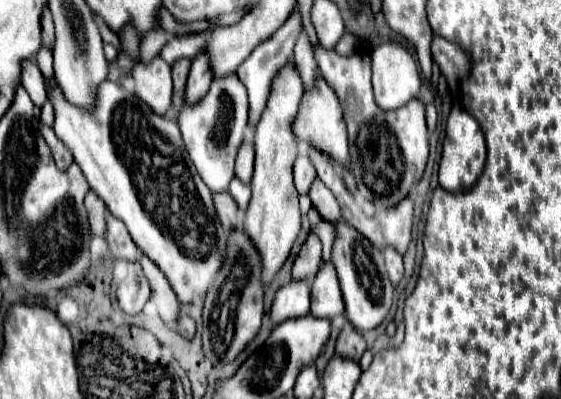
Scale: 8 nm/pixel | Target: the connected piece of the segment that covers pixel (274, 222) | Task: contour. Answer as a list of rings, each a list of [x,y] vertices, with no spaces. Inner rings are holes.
[[[291,61],[279,69],[271,83],[271,95],[267,107],[261,115],[261,121],[255,129],[255,173],[251,181],[251,201],[245,215],[245,233],[251,237],[255,247],[263,259],[263,283],[269,283],[275,273],[285,263],[299,227],[301,227],[301,211],[299,211],[299,193],[295,193],[291,165],[297,157],[297,141],[291,131],[291,121],[301,105],[303,83],[299,77],[297,63]]]

